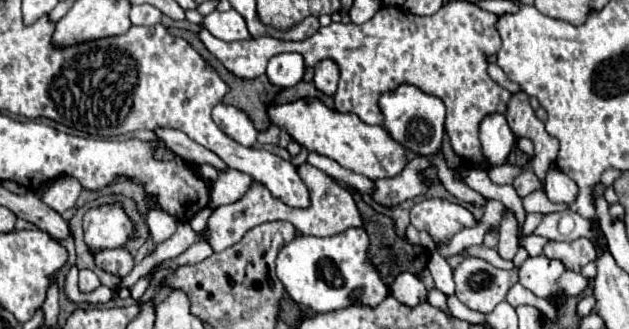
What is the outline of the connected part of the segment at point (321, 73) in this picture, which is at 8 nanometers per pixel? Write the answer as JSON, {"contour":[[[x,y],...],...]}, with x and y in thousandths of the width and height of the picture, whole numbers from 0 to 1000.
{"contour":[[[525,176],[506,188],[499,201],[499,255],[515,280],[515,286],[525,286],[531,292],[534,280],[534,261],[537,261],[537,243],[541,243],[541,207],[534,201],[534,188],[528,188]]]}

